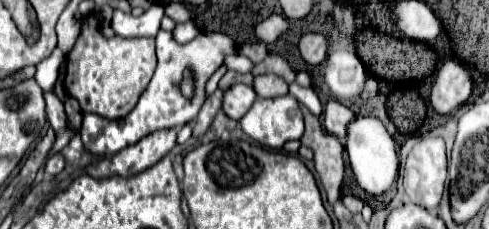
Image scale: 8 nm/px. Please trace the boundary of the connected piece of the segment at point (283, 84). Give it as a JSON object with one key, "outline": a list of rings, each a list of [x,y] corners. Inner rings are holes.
{"outline":[[[264,74],[254,78],[254,90],[262,98],[276,98],[288,94],[288,82],[276,74]]]}

